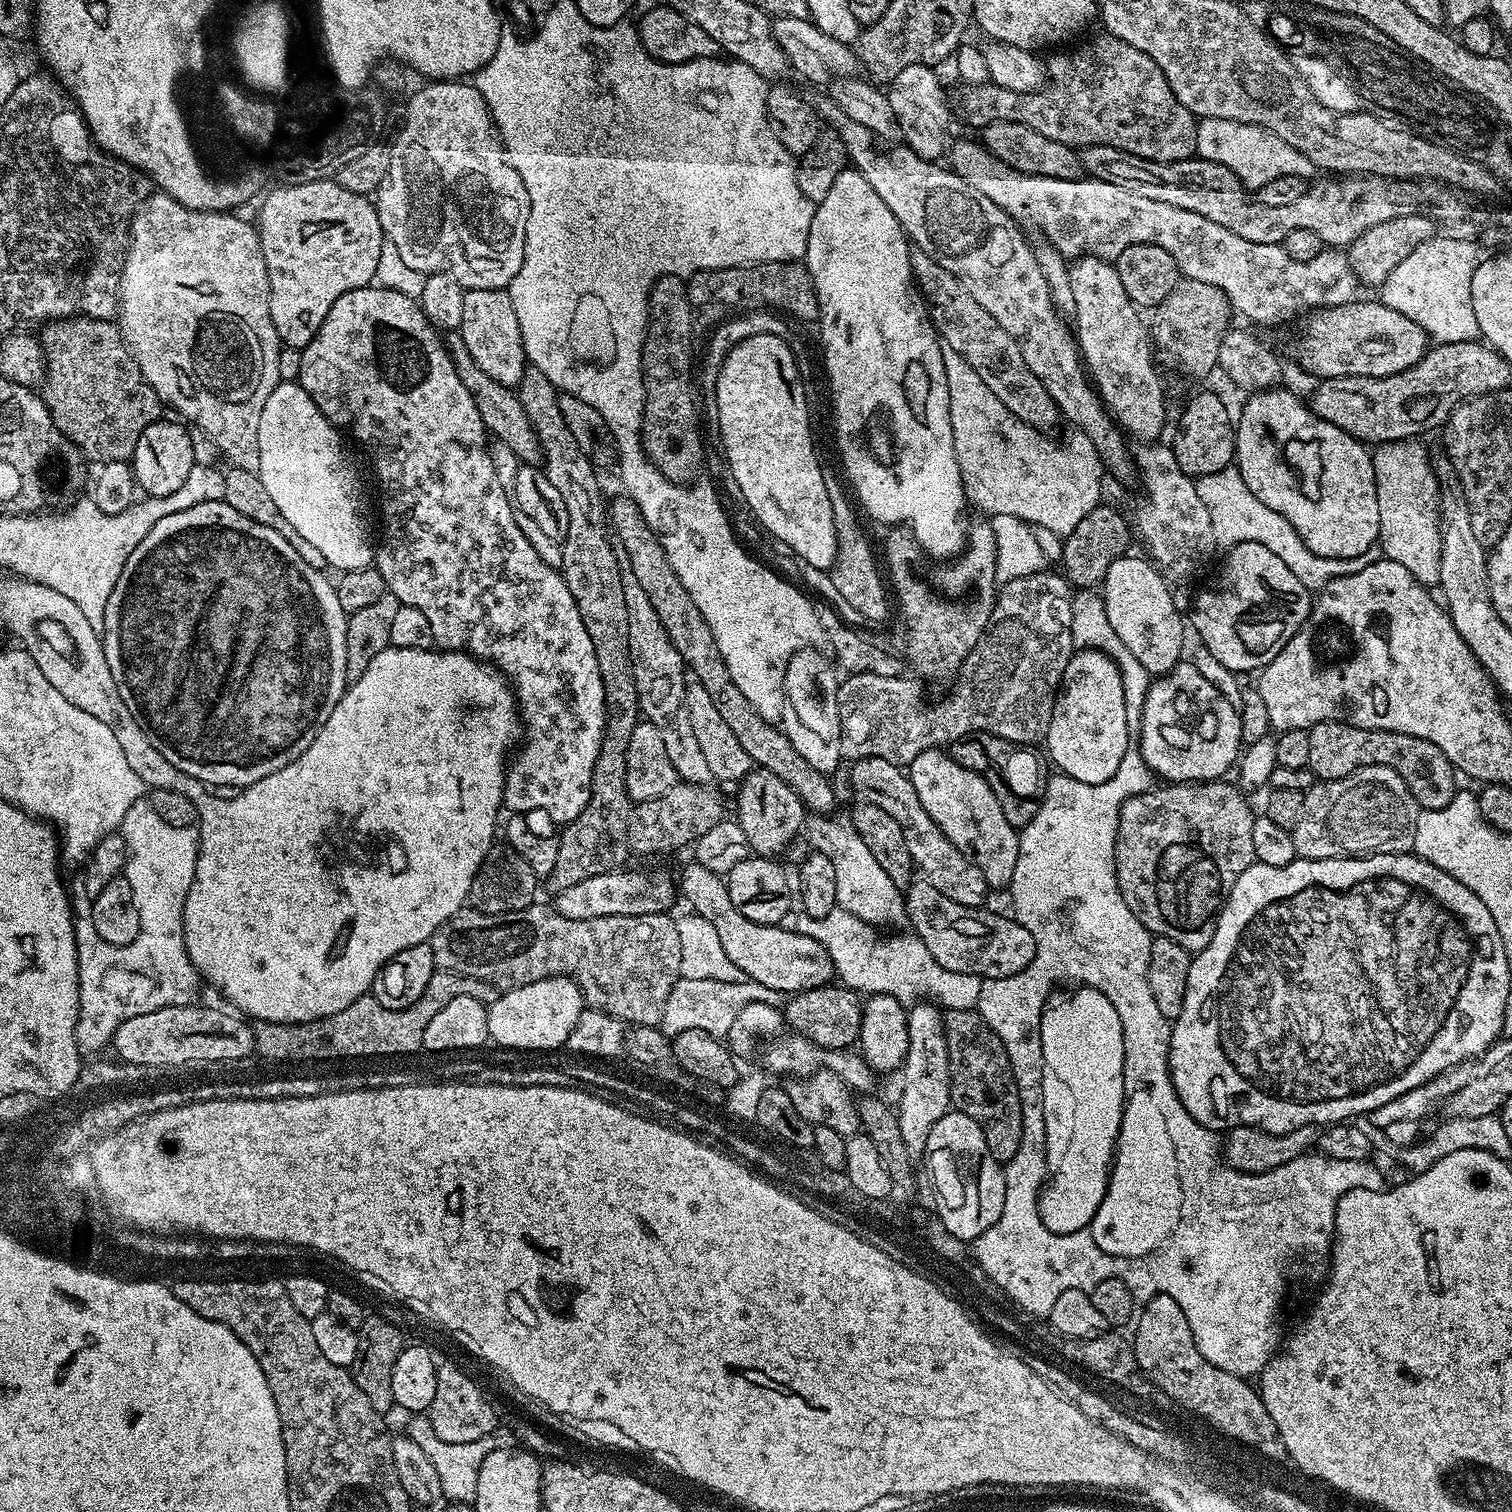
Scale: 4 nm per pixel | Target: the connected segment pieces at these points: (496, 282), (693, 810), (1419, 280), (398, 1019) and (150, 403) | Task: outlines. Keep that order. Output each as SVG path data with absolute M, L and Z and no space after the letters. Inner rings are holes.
M428 82L425 85L425 88L420 88L416 93L412 92L407 97L407 100L409 99L408 113L404 116L404 125L401 126L396 141L391 141L390 170L386 170L386 178L374 194L378 222L382 226L387 240L398 246L398 253L402 256L402 261L406 262L411 270L425 274L434 272L450 274L466 290L469 288L474 290L507 289L514 274L518 274L518 270L522 270L526 222L530 218L530 194L526 190L526 182L522 182L518 170L514 170L514 166L510 166L510 162L504 154L504 145L500 143L500 138L496 135L496 125L492 122L490 110L486 106L482 94L478 94L475 83Z
M677 782L658 798L639 801L632 809L628 843L633 853L652 856L655 852L672 852L675 848L695 845L709 830L725 819L724 800L711 787Z
M1437 234L1431 240L1422 242L1410 258L1406 258L1386 278L1384 284L1379 285L1379 299L1390 310L1398 310L1398 314L1406 314L1406 318L1418 322L1422 330L1426 330L1429 341L1436 344L1449 344L1450 342L1466 342L1480 336L1478 318L1474 318L1474 306L1470 298L1470 282L1474 282L1474 270L1479 266L1482 253L1468 240L1459 240L1456 236L1443 236Z
M438 970L430 978L426 990L422 990L422 998L402 1010L390 1010L369 994L350 1002L346 1010L338 1010L338 1014L330 1014L326 1018L297 1024L269 1020L257 1023L254 1028L254 1052L257 1057L336 1056L344 1052L408 1052L408 1048L424 1044L426 1026L430 1026L430 1021L449 1002L454 1002L454 998L478 998L478 1002L487 1006L498 1002L501 995L501 989L485 980Z
M69 316L67 320L47 321L39 329L38 339L44 351L44 363L48 366L48 375L42 385L42 399L44 405L50 410L50 418L54 418L54 426L58 426L58 430L62 434L66 434L66 438L70 438L70 442L74 442L74 446L80 449L80 453L85 458L89 461L97 460L97 465L101 466L119 460L131 461L142 430L146 430L146 426L150 426L154 421L161 419L162 412L160 412L160 408L162 409L162 401L146 382L142 370L138 370L132 352L124 345L124 336L120 333L119 327L112 320L95 320L89 316Z

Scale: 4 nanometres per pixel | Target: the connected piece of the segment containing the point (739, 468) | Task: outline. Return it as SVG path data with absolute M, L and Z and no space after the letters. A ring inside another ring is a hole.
M754 334L754 338L746 338L746 342L738 342L730 354L722 362L719 372L715 373L714 379L717 382L717 412L718 426L720 427L720 443L722 453L728 459L728 468L732 471L732 480L736 483L736 488L740 491L742 499L748 503L750 511L756 515L756 520L773 536L776 540L781 540L790 551L793 557L810 562L810 566L828 570L836 562L836 547L838 538L834 530L834 506L830 506L830 494L828 493L829 477L824 477L824 468L820 465L820 460L816 457L816 444L812 441L812 428L808 425L808 400L804 397L804 384L800 381L801 365L787 344L782 338L774 334Z

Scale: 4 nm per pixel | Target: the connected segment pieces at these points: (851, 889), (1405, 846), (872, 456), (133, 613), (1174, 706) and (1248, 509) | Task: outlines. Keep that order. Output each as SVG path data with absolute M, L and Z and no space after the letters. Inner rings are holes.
M812 814L804 821L802 829L811 847L826 854L834 862L834 875L838 882L836 902L850 914L862 918L862 922L880 930L900 930L908 924L908 906L905 893L894 882L890 882L886 870L870 854L866 842L854 830L851 819L839 820L836 814Z
M1366 766L1346 778L1321 780L1304 793L1302 818L1298 826L1291 829L1297 857L1306 860L1335 860L1337 858L1359 858L1374 856L1377 852L1412 852L1414 830L1418 830L1418 814L1421 806L1410 794L1406 782L1394 770L1386 766Z
M849 166L849 167L847 167L847 168L844 168L844 169L843 169L843 170L842 170L842 174L838 174L838 178L834 178L834 186L830 186L830 194L826 194L826 198L822 198L822 202L821 202L821 203L820 203L820 204L817 204L817 205L816 205L816 213L815 213L815 214L814 214L814 218L813 218L813 219L812 219L812 221L811 221L811 222L810 222L810 238L809 238L809 239L808 239L808 245L807 245L807 246L806 246L806 254L805 254L805 255L804 255L804 259L803 259L803 263L805 263L805 264L807 264L807 265L808 265L808 273L809 273L809 274L810 274L810 278L811 278L811 279L812 279L812 281L813 281L813 282L814 282L814 290L815 290L815 291L816 291L816 297L817 297L817 298L818 298L818 306L819 306L819 307L820 307L820 318L819 318L819 321L818 321L818 327L820 327L820 344L821 344L821 346L822 346L822 347L824 347L824 368L825 368L825 370L826 370L826 371L828 371L828 384L829 384L829 386L830 386L830 387L832 387L832 408L833 408L833 410L834 410L834 411L836 411L836 444L837 444L837 446L838 446L838 447L840 447L840 460L841 460L841 462L842 462L842 463L844 463L844 472L845 472L845 474L846 474L846 475L848 475L848 480L849 480L849 481L848 481L848 480L847 480L847 483L848 483L848 484L849 484L849 485L850 485L850 488L851 488L851 484L850 484L850 483L852 483L852 488L853 488L853 490L854 490L854 491L856 491L856 496L857 496L857 497L856 497L856 496L855 496L855 499L856 499L856 500L857 500L857 501L858 501L858 504L859 504L859 500L858 500L858 499L860 499L860 504L861 504L861 505L860 505L860 504L859 504L859 507L860 507L860 508L861 508L861 509L863 509L863 508L862 508L862 507L864 507L864 508L865 508L865 510L866 510L866 511L868 511L868 512L869 512L869 514L870 514L870 515L872 515L872 516L873 516L873 518L874 518L874 519L876 519L876 520L877 520L877 522L878 522L878 523L880 523L880 524L888 524L888 525L887 525L887 526L906 526L906 528L907 528L907 531L909 531L909 532L911 532L911 533L912 533L912 536L913 536L913 538L915 538L915 539L916 539L916 540L917 540L917 541L918 541L918 542L919 542L919 543L920 543L920 549L922 549L922 550L923 550L923 552L924 552L924 554L925 554L925 556L927 556L927 557L929 557L929 558L931 558L931 559L932 559L932 560L933 560L933 561L936 561L936 562L948 562L948 561L951 561L951 560L952 560L952 559L953 559L953 558L955 558L955 557L957 557L957 556L959 556L959 555L960 555L960 553L961 553L961 552L963 552L963 550L964 550L964 545L965 545L965 544L967 544L967 543L968 543L968 529L969 529L969 525L968 525L968 524L967 524L967 523L965 523L965 524L964 524L964 508L965 508L965 509L966 509L966 497L965 497L965 495L964 495L964 483L963 483L963 482L962 482L962 478L961 478L961 477L960 477L960 471L959 471L959 470L958 470L958 458L957 458L957 457L956 457L956 455L955 455L955 454L954 454L954 434L953 434L953 433L952 433L952 427L951 427L951 426L950 426L950 390L949 390L949 389L948 389L948 387L947 387L947 386L946 386L946 366L942 366L942 350L941 350L941 349L940 349L940 340L939 340L939 339L938 339L938 333L937 333L937 330L936 330L936 326L935 326L935 324L933 324L933 323L932 323L932 321L931 321L931 319L930 319L930 317L929 317L929 314L928 314L928 309L927 309L927 307L926 307L926 305L925 305L925 302L924 302L924 298L923 298L923 296L921 296L921 295L920 295L920 293L919 293L919 291L917 291L917 289L916 289L916 288L915 288L915 287L914 287L914 277L913 277L913 275L912 275L912 267L911 267L911 266L910 266L910 241L909 241L909 239L908 239L908 236L907 236L907 234L905 234L905 233L904 233L904 228L903 228L903 227L902 227L902 226L901 226L901 224L900 224L900 223L899 223L899 222L898 222L898 218L894 218L894 214L890 214L890 206L886 206L886 202L882 202L882 198L878 198L878 194L874 194L874 186L870 186L870 182L866 182L866 178L862 178L862 174L861 174L861 173L860 173L860 172L857 172L857 171L856 171L856 169L855 169L855 168L853 168L853 167L851 167L851 166Z
M223 499L204 501L188 510L167 514L126 558L121 577L110 594L105 610L102 641L106 663L130 714L137 719L159 753L178 770L207 786L229 784L248 788L266 778L266 774L285 770L290 762L304 756L306 746L314 742L318 730L322 730L326 718L330 718L334 706L338 706L343 698L346 687L346 626L349 613L344 612L338 602L335 583L331 579L328 581L324 574L321 569L311 568L302 562L298 550L294 550L294 546L290 546L278 530L270 530L270 526L262 526L246 518L246 514L238 514L238 510L225 504Z
M1181 662L1171 672L1153 679L1148 686L1146 702L1142 706L1142 718L1138 729L1138 750L1153 774L1161 781L1187 784L1207 782L1227 777L1228 767L1237 763L1242 752L1240 738L1240 714L1237 705L1226 702L1226 698L1202 674L1198 674L1195 663Z
M1229 466L1218 470L1218 474L1206 474L1195 481L1198 495L1210 514L1214 528L1214 538L1221 549L1227 550L1242 542L1258 542L1266 546L1276 557L1282 558L1287 569L1306 586L1312 594L1319 593L1321 588L1329 584L1338 574L1336 558L1319 556L1309 550L1298 538L1298 530L1282 518L1282 514L1274 514L1270 506L1258 502L1254 494L1250 494L1250 486L1242 478L1239 468Z

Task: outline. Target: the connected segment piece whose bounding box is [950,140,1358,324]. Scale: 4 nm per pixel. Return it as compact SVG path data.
M960 140L955 144L956 141L950 148L952 171L957 172L967 184L974 186L978 194L990 198L990 202L994 202L994 206L998 206L1008 217L1015 220L1021 229L1037 228L1048 239L1045 240L1047 247L1053 248L1069 261L1075 262L1081 256L1093 256L1099 260L1115 262L1118 254L1126 250L1126 246L1162 246L1162 250L1167 250L1170 258L1174 258L1174 262L1180 267L1181 277L1218 286L1218 290L1222 290L1222 294L1226 294L1226 298L1232 303L1233 309L1256 324L1280 324L1291 316L1299 317L1309 310L1342 306L1357 299L1358 281L1343 251L1325 250L1318 254L1318 258L1295 260L1290 258L1290 254L1286 254L1281 245L1246 242L1246 238L1238 238L1238 234L1226 230L1226 226L1218 226L1218 222L1210 222L1210 218L1202 218L1202 214L1194 214L1194 210L1182 210L1182 206L1170 206L1167 202L1154 202L1154 198L1142 198L1142 194L1131 192L1126 186L1099 180L1097 176L1084 174L1077 179L1067 180L1026 174L1003 164L983 143Z

